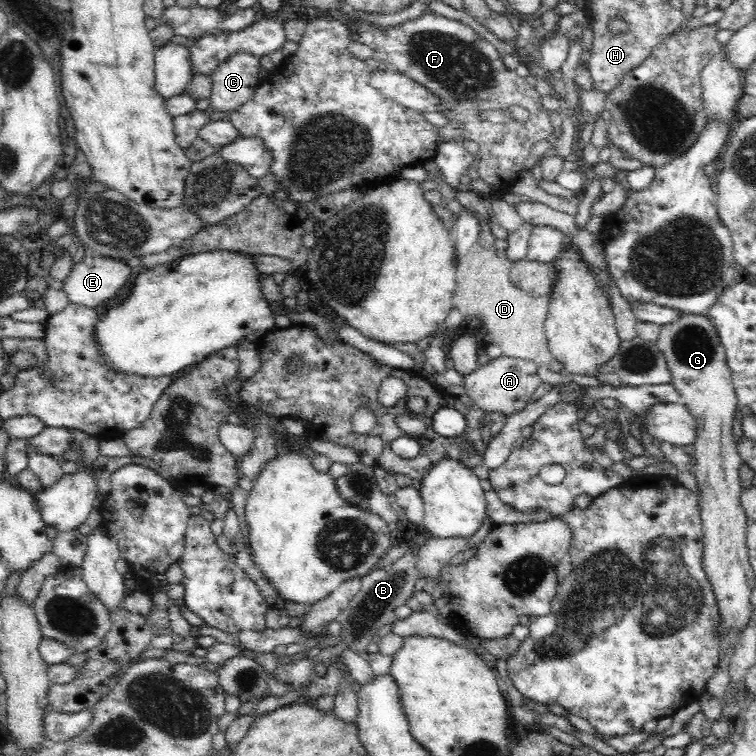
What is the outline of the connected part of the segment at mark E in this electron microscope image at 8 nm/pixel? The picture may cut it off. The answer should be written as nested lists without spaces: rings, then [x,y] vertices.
[[[88,253],[63,281],[69,303],[96,309],[115,298],[132,274],[126,263]]]

